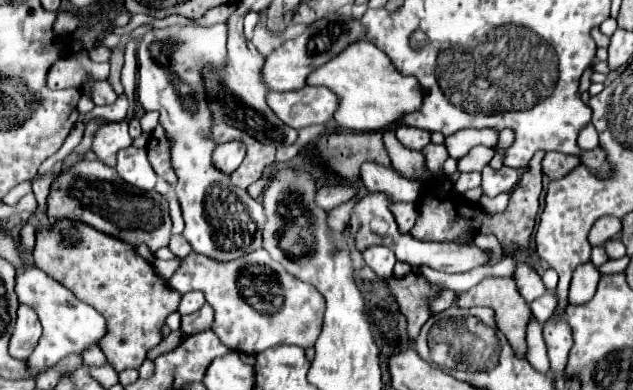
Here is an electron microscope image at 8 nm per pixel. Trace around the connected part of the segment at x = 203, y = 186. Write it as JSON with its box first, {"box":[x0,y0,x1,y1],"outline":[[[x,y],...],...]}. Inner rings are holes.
{"box":[136,23,264,263],"outline":[[[224,23],[212,25],[212,27],[173,25],[164,28],[153,28],[142,37],[140,45],[138,45],[138,89],[136,89],[136,93],[138,93],[138,103],[140,103],[146,111],[158,111],[158,113],[160,113],[160,125],[166,129],[166,135],[168,135],[168,139],[172,141],[172,165],[174,165],[176,175],[178,175],[178,183],[176,183],[176,189],[174,189],[174,191],[176,191],[176,197],[178,197],[178,201],[180,201],[182,215],[184,215],[184,221],[186,221],[184,237],[188,239],[188,243],[192,245],[192,249],[194,249],[196,253],[206,255],[206,257],[210,257],[210,259],[214,259],[214,261],[220,261],[220,263],[232,261],[232,259],[240,259],[240,257],[244,257],[244,255],[248,255],[248,253],[260,249],[260,247],[262,247],[262,231],[264,231],[264,209],[262,209],[262,205],[260,205],[256,199],[252,199],[252,197],[248,195],[246,189],[232,187],[230,177],[224,175],[224,173],[220,173],[220,171],[212,165],[212,159],[210,159],[210,157],[212,157],[212,151],[214,151],[214,147],[216,147],[216,143],[208,139],[208,129],[210,129],[212,113],[210,113],[210,109],[208,109],[208,105],[206,105],[206,95],[204,95],[204,81],[202,81],[201,69],[202,67],[207,66],[210,70],[214,70],[225,65],[227,57],[226,41],[227,27]],[[156,42],[162,42],[164,44],[164,51],[160,57],[154,57],[154,55],[152,55],[152,49],[150,49]]]}

